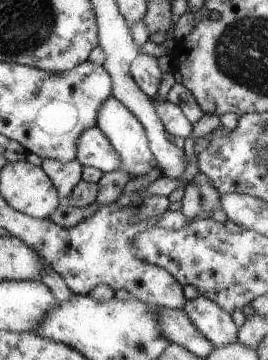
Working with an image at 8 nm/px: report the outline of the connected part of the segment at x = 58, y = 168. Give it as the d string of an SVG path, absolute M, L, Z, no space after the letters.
M42 160L40 167L55 185L58 195L64 199L67 199L74 186L82 180L83 165L78 160L67 164L56 160Z

